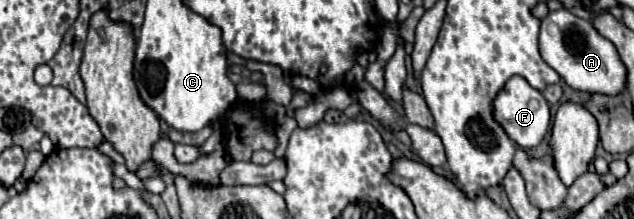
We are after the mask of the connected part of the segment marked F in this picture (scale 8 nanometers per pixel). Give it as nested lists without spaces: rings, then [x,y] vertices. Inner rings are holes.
[[[512,76],[504,84],[504,88],[496,94],[496,98],[492,102],[492,110],[494,110],[494,120],[504,128],[508,138],[514,140],[520,148],[538,146],[542,142],[542,138],[546,136],[546,132],[548,132],[548,126],[550,126],[548,102],[544,100],[544,96],[538,90],[534,90],[520,76]]]

